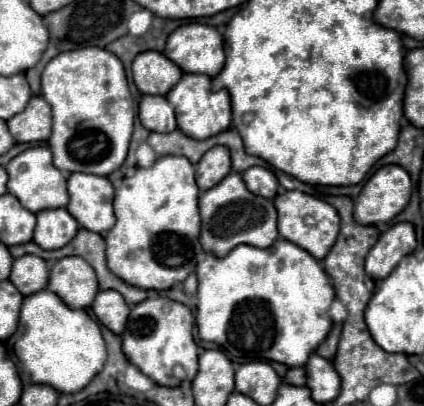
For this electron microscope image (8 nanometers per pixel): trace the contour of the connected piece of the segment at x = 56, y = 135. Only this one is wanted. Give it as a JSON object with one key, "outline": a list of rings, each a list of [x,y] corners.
{"outline":[[[86,47],[56,55],[42,73],[42,97],[52,107],[52,135],[48,145],[60,171],[82,171],[108,177],[126,159],[134,101],[128,89],[122,61],[100,47]]]}

